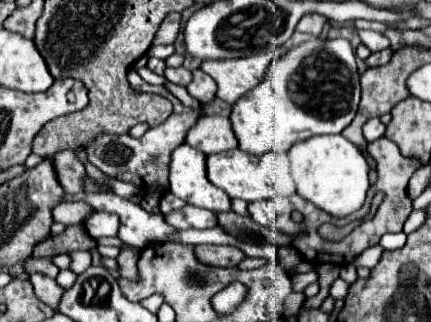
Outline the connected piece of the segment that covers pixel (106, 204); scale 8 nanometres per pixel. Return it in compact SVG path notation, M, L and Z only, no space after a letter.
M78 194L78 196L64 196L64 200L86 200L96 210L108 210L120 216L120 240L134 246L150 246L158 242L166 242L178 230L172 228L162 214L150 214L140 204L134 204L118 194Z

